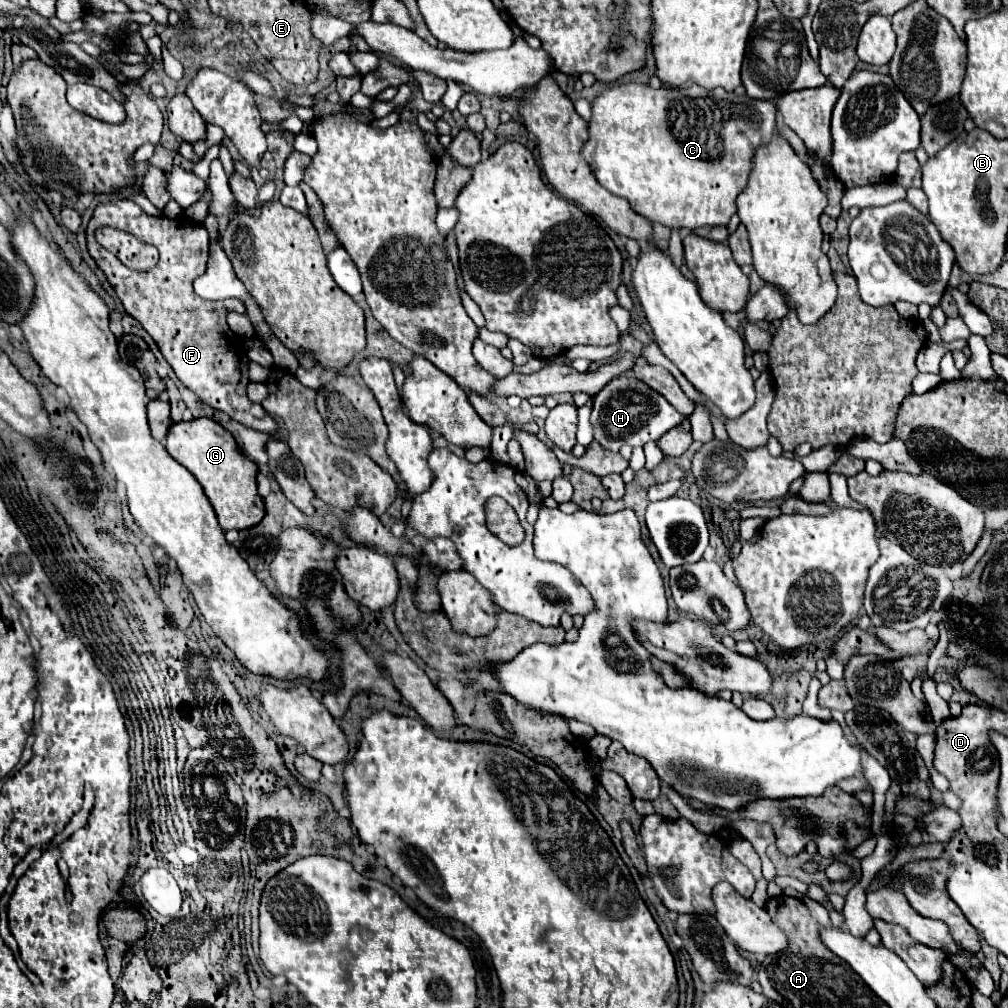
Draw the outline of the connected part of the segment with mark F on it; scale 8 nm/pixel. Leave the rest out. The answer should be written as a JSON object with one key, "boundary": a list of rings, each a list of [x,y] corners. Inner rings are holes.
{"boundary":[[[110,200],[100,202],[88,222],[86,240],[90,256],[96,260],[98,268],[104,270],[108,282],[114,286],[126,314],[138,320],[146,332],[158,344],[162,356],[172,366],[178,380],[192,390],[202,402],[210,404],[216,410],[226,412],[232,420],[250,426],[254,430],[272,434],[278,426],[276,422],[264,412],[260,404],[254,404],[246,396],[248,386],[248,370],[246,370],[246,352],[244,342],[228,328],[226,314],[228,310],[236,310],[246,314],[246,306],[242,300],[228,298],[218,302],[200,300],[194,294],[192,282],[196,276],[206,272],[208,260],[208,232],[202,224],[192,220],[172,220],[166,216],[150,216],[144,214],[134,202],[130,200]],[[100,226],[114,226],[118,230],[130,232],[140,236],[142,242],[152,244],[160,252],[160,262],[150,272],[136,272],[124,266],[114,254],[106,252],[96,240],[94,230]]]}

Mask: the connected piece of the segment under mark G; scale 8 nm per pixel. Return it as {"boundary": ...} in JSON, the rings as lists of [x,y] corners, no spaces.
{"boundary":[[[198,418],[190,422],[172,424],[164,440],[164,446],[168,454],[176,458],[176,462],[180,462],[184,468],[188,468],[194,474],[194,478],[200,482],[204,494],[208,496],[218,516],[218,524],[224,532],[246,530],[264,518],[264,504],[256,492],[258,468],[252,460],[248,460],[240,452],[230,432],[226,432],[218,422],[208,418]]]}

